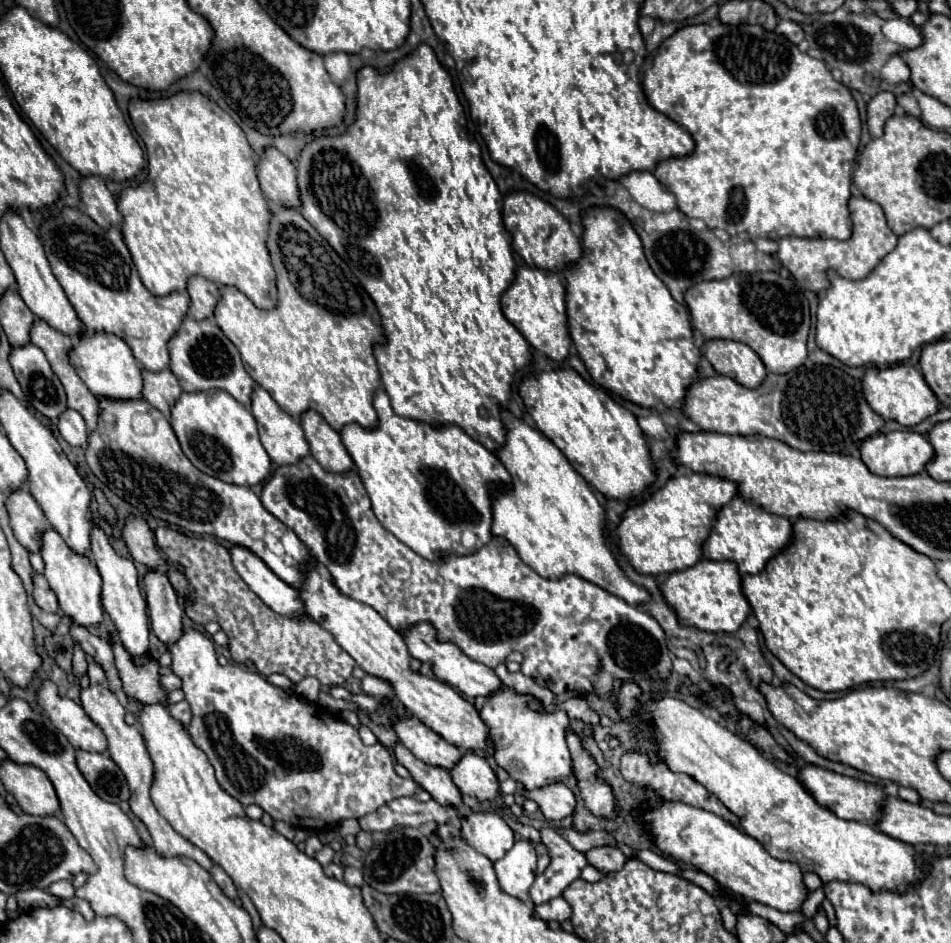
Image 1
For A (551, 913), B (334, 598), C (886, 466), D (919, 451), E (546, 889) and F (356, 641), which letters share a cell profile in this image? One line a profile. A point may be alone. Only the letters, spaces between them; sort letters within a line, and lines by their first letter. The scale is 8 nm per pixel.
A
B F
C D
E

